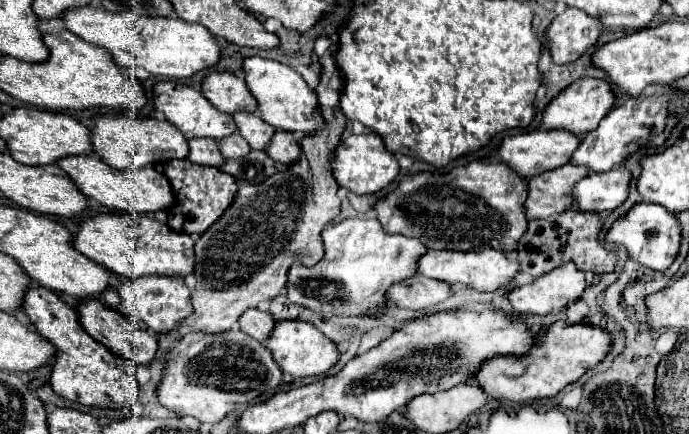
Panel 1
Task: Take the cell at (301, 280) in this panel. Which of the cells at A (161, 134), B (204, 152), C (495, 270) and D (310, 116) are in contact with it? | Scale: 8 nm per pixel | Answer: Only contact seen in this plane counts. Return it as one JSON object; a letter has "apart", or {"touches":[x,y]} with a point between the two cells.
{"A":"apart","B":"apart","C":{"touches":[420,259]},"D":"apart"}

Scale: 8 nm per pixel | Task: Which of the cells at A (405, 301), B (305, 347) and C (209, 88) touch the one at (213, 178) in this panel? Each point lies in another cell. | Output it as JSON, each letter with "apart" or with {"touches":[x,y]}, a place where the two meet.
{"A":"apart","B":"apart","C":"apart"}

